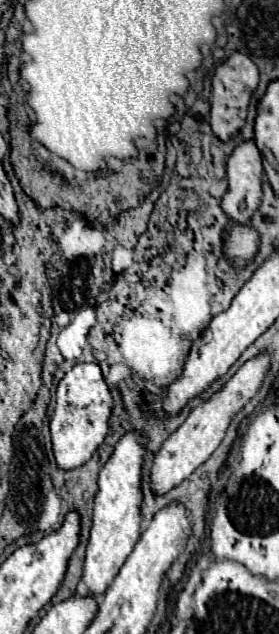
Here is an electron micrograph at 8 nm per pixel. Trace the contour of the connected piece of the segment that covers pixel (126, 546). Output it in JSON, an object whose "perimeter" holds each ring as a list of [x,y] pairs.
{"perimeter":[[[128,431],[114,445],[114,453],[106,461],[98,477],[98,493],[94,499],[94,525],[90,533],[90,543],[86,547],[86,563],[82,581],[86,593],[100,597],[108,589],[110,581],[120,571],[120,565],[128,559],[128,553],[134,549],[140,539],[142,527],[142,463],[146,455],[144,433]]]}

